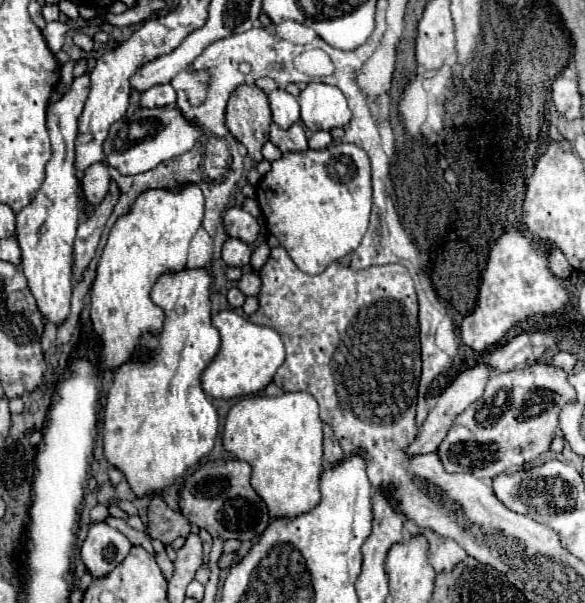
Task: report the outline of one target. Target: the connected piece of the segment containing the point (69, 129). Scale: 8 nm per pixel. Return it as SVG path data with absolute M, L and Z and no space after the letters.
M90 75L74 79L70 91L48 107L48 133L52 139L52 159L46 165L46 179L38 189L34 201L16 215L16 241L22 249L22 271L28 279L30 291L46 323L60 327L70 315L72 281L72 245L80 217L78 179L74 169L74 139L78 133L78 117L90 93Z

